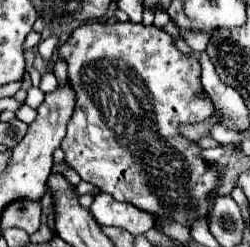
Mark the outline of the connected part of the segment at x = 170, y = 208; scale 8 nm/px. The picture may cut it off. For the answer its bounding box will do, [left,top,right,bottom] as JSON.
[60,22,218,226]

